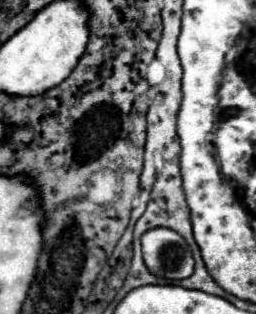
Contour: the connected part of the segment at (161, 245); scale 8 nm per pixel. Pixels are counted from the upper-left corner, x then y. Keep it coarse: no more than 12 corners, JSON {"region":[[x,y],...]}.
{"region":[[168,227],[142,235],[150,273],[190,277],[194,257],[184,237]]}

